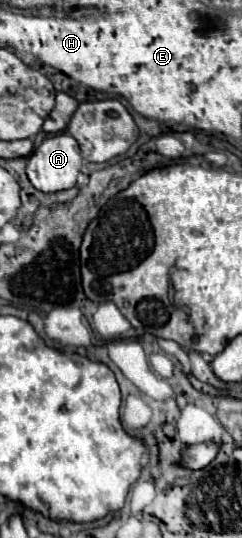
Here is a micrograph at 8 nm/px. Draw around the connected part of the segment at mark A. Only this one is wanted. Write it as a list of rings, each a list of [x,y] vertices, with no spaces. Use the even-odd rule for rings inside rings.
[[[59,133],[43,141],[27,161],[31,185],[43,193],[71,189],[77,183],[83,157],[79,143],[69,133]]]

